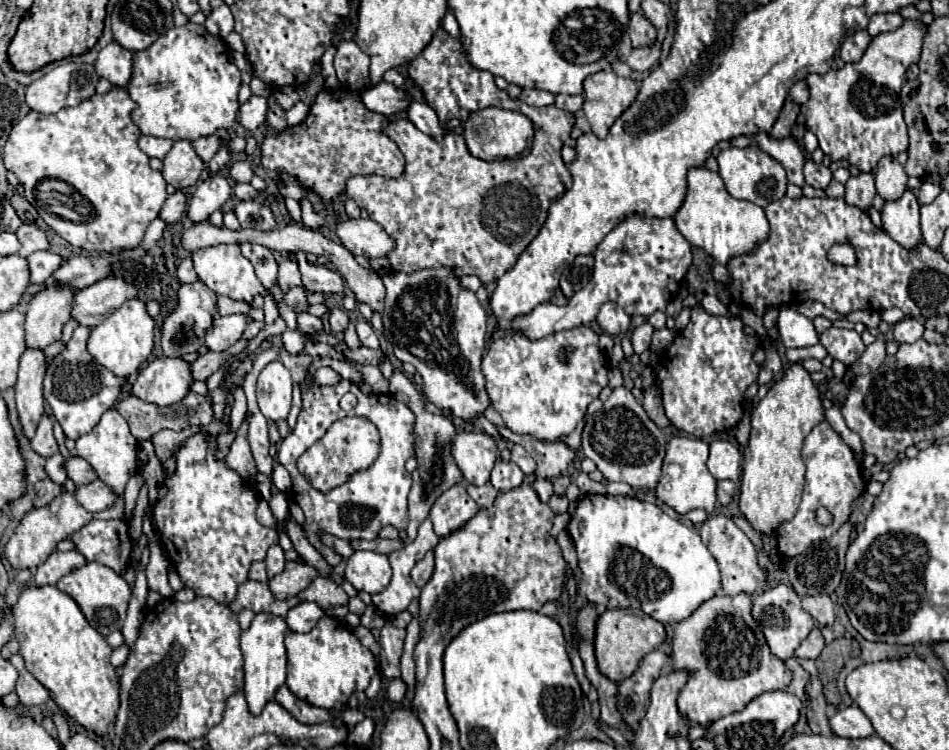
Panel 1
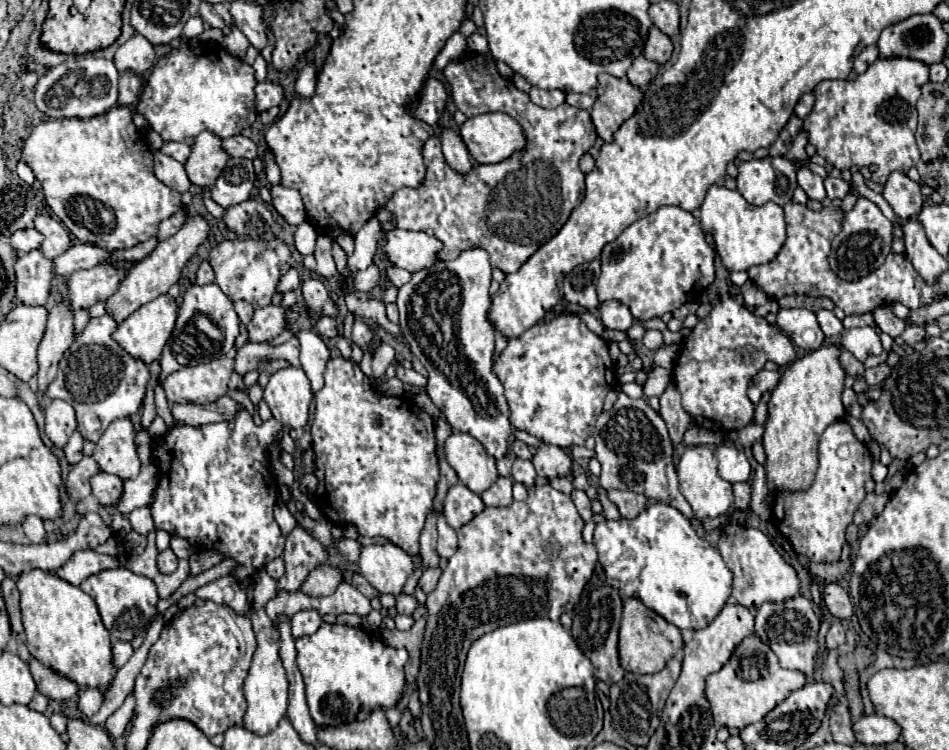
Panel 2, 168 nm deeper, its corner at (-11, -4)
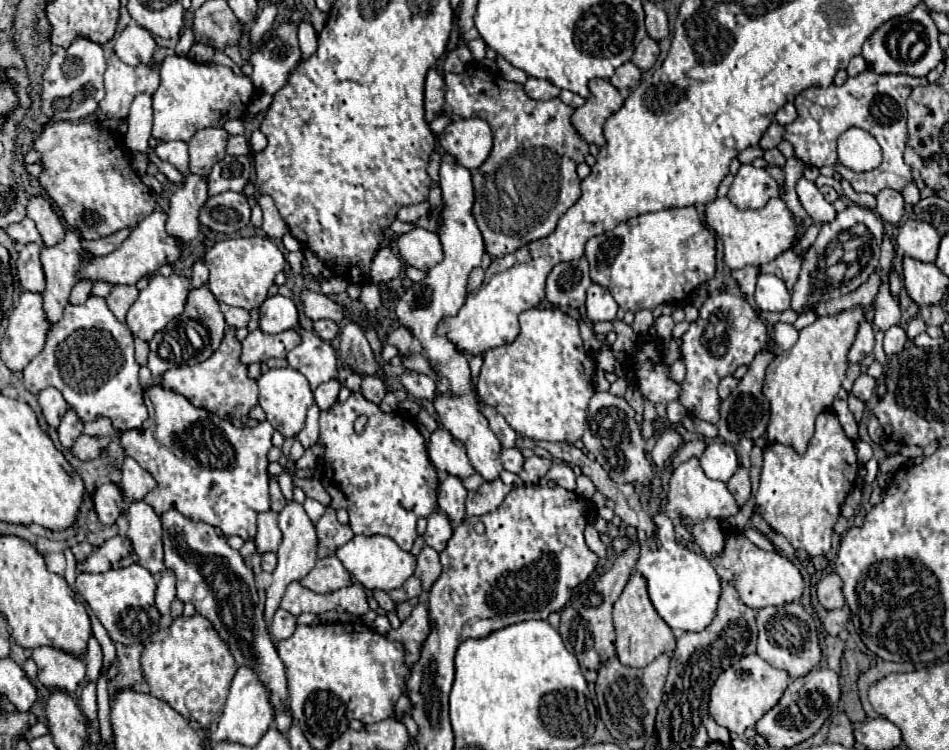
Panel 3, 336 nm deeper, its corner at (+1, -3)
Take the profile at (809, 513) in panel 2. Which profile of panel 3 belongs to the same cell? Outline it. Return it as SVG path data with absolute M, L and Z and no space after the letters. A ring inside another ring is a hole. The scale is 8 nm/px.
M824 411L816 417L816 433L804 455L798 455L792 447L782 443L770 443L764 449L756 513L774 531L782 533L794 549L804 549L810 555L824 555L830 551L834 523L846 495L854 489L856 477L858 463L854 443L846 437L834 411Z

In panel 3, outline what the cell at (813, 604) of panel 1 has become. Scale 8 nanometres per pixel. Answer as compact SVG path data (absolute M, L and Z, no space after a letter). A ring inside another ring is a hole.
M828 573L816 587L818 601L824 605L824 609L838 609L846 605L844 593L842 593L842 583L836 573Z

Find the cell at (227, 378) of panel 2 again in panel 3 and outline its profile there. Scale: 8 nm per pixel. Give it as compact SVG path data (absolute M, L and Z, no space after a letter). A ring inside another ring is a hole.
M228 329L222 345L214 351L214 355L202 363L186 365L178 369L170 369L162 375L162 385L182 393L194 407L202 407L214 415L228 417L234 415L236 419L250 413L252 407L258 405L258 387L256 381L248 377L248 367L240 361L242 343L236 339L236 329Z

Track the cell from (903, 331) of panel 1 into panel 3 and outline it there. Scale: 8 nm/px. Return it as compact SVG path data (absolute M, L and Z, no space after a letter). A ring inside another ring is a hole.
M894 325L890 327L886 333L884 333L884 351L888 357L900 353L906 345L908 337L906 337L906 331L900 327L900 325Z

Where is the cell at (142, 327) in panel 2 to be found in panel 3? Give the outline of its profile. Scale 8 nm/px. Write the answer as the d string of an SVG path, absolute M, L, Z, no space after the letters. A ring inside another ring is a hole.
M172 273L170 277L156 275L156 277L150 281L150 285L140 291L138 299L136 299L134 305L130 307L128 317L126 317L128 329L130 329L134 335L142 337L144 341L150 341L156 331L162 331L176 315L180 315L180 313L184 311L184 303L186 303L188 291L190 291L190 279L188 279L188 277L178 275L178 273Z

